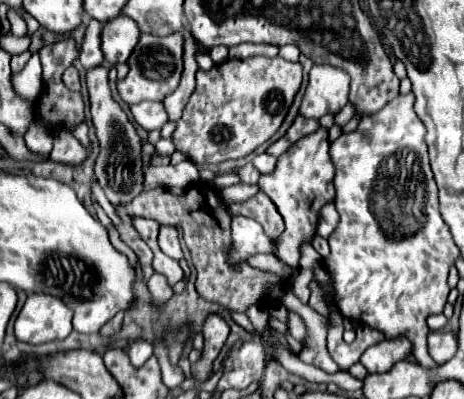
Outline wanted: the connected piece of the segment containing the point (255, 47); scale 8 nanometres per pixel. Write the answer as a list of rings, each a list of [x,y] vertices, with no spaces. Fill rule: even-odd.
[[[239,44],[229,50],[229,58],[249,58],[249,56],[277,56],[279,48],[271,44]]]

